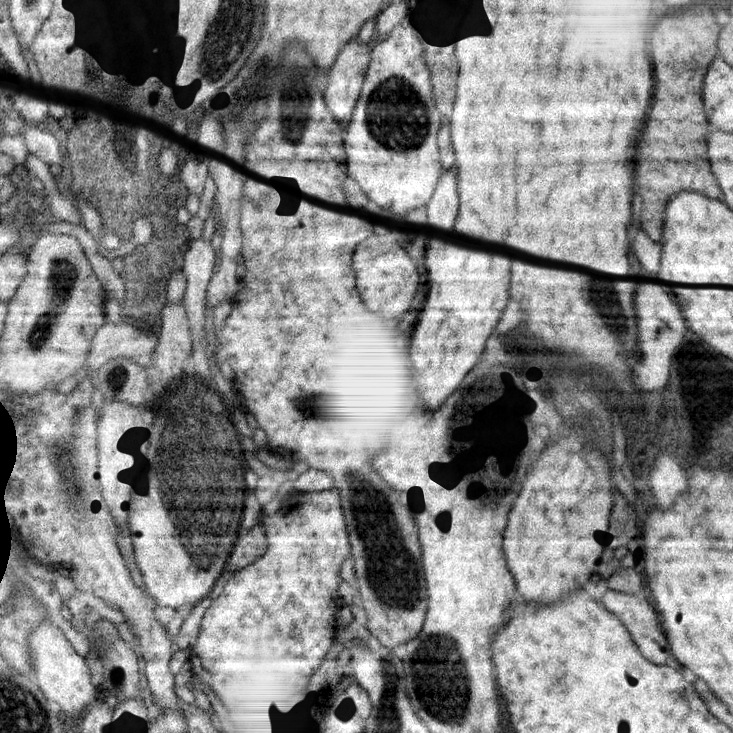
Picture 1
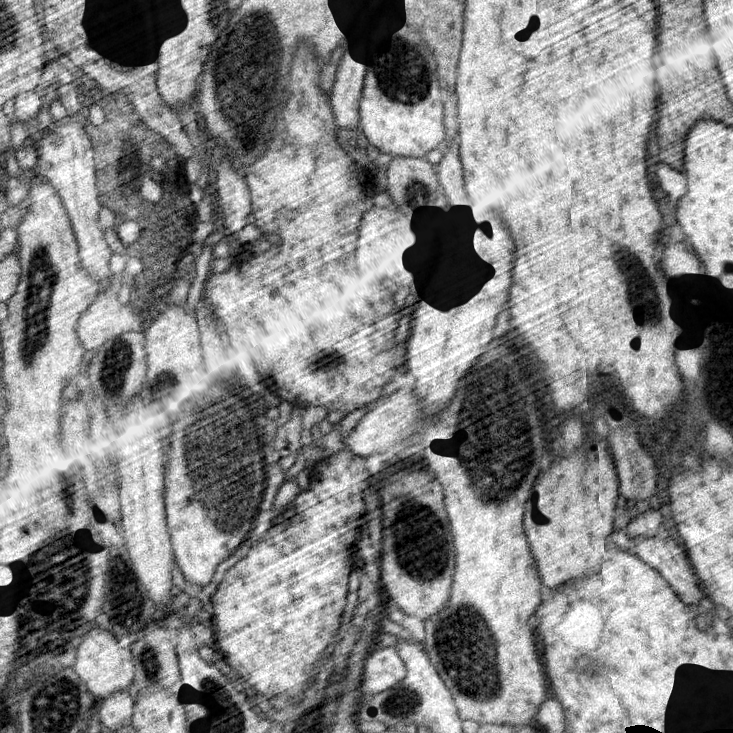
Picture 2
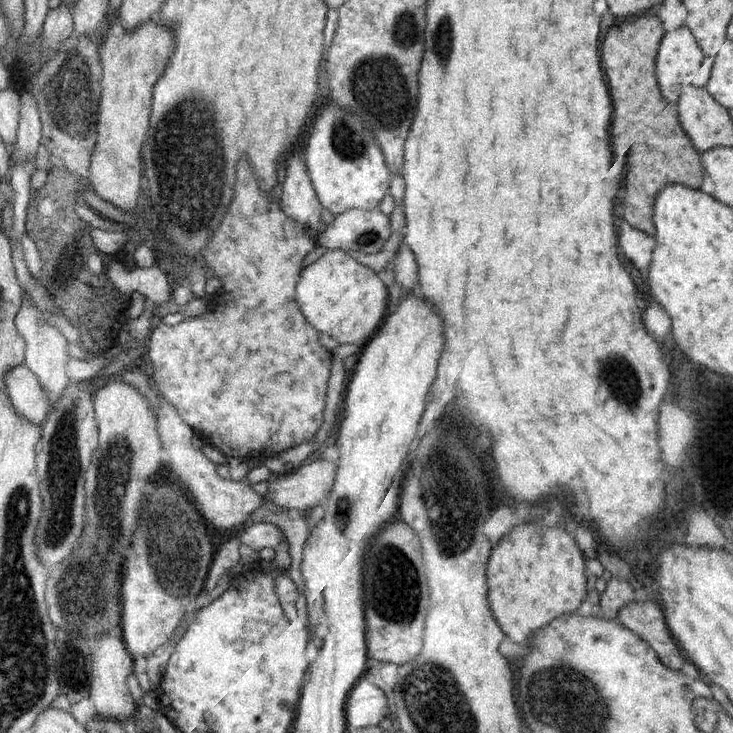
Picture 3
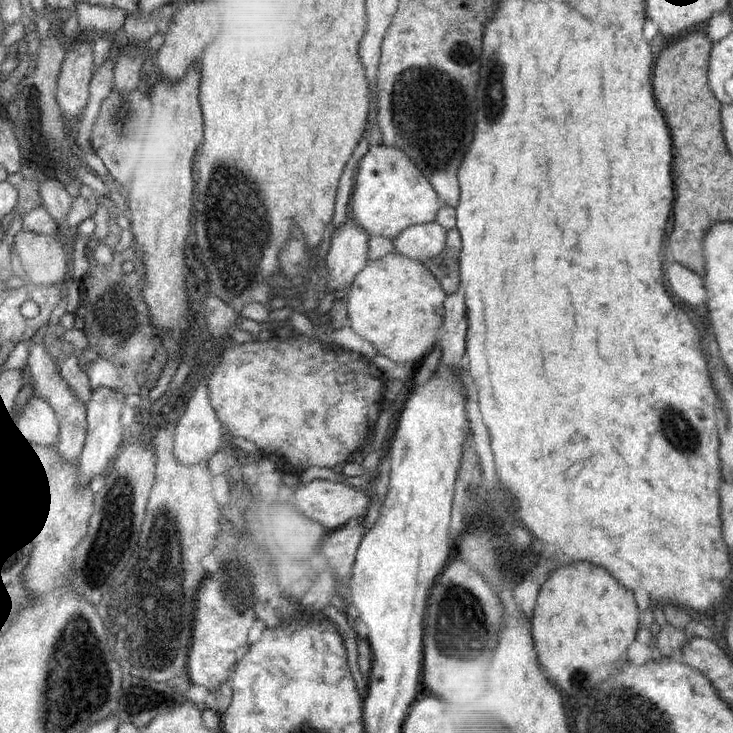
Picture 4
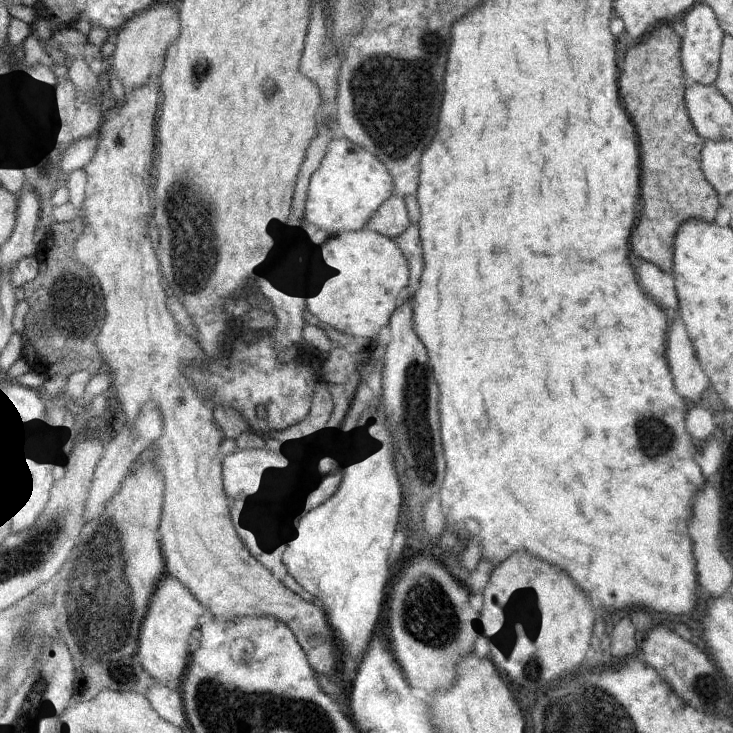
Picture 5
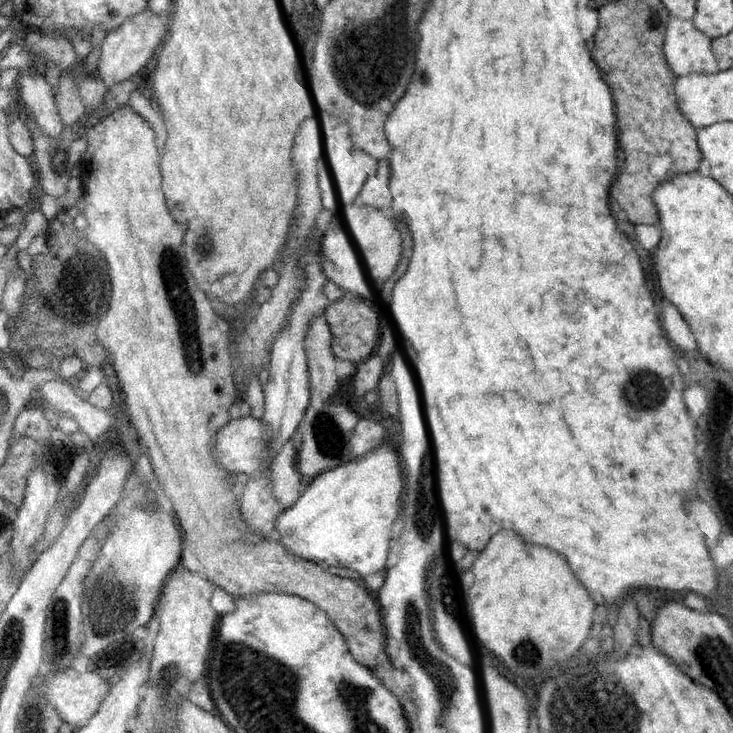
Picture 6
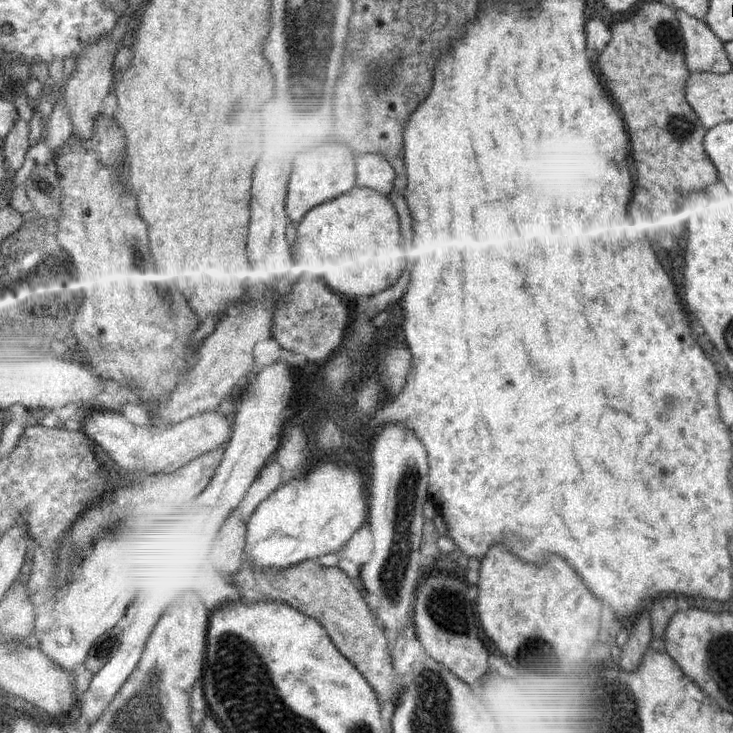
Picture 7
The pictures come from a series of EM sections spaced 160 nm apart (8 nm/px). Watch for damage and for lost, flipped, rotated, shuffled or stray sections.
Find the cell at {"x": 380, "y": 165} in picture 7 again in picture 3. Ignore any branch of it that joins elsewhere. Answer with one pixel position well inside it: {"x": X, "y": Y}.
{"x": 367, "y": 231}

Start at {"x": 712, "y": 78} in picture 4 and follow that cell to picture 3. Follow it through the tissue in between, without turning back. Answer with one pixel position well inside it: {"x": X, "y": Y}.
{"x": 680, "y": 60}

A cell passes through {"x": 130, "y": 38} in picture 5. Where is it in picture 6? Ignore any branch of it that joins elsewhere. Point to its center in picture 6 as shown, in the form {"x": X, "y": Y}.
{"x": 127, "y": 49}

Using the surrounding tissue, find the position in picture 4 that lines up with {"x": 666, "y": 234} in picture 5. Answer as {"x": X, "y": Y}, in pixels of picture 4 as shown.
{"x": 710, "y": 251}

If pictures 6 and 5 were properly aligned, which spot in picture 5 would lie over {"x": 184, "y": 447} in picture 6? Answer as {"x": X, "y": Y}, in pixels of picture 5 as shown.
{"x": 176, "y": 478}

